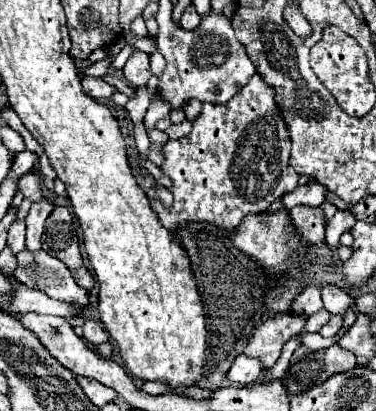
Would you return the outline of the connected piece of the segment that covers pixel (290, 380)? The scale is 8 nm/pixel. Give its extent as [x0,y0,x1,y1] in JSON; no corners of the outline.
[284,345,356,395]

